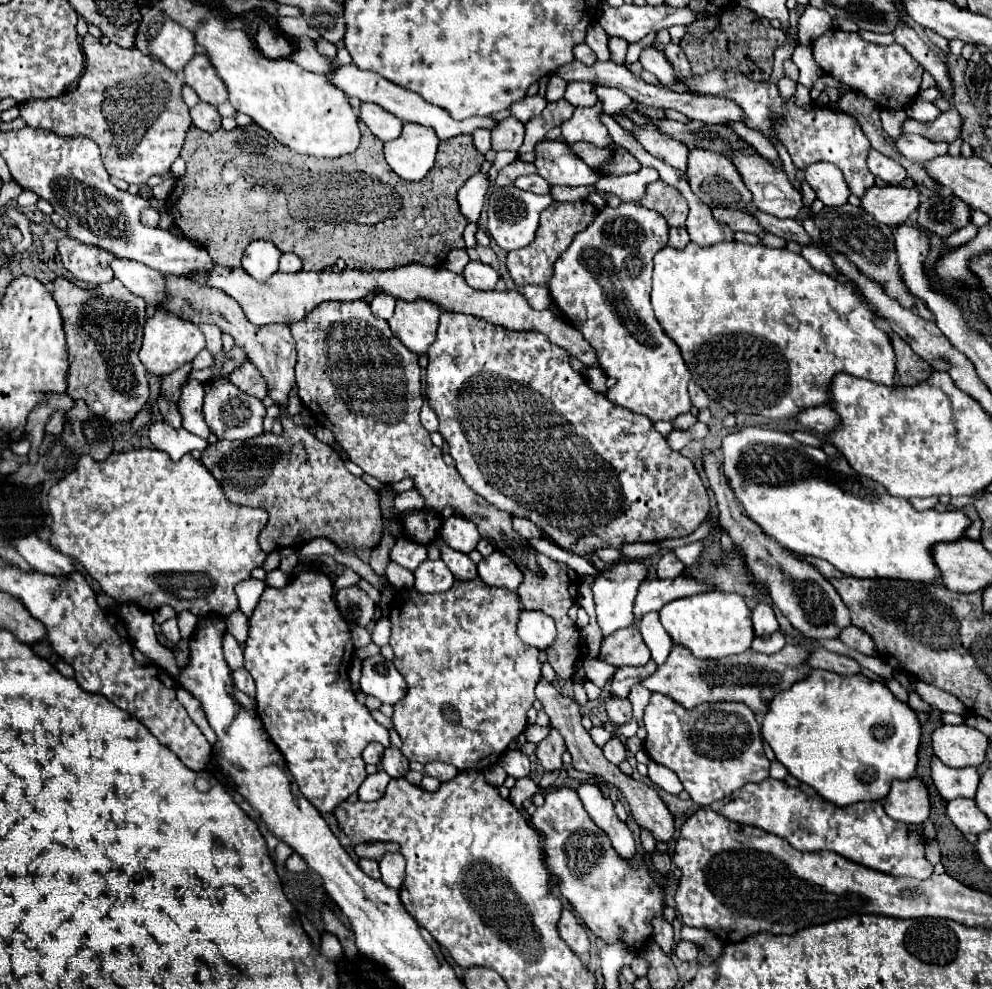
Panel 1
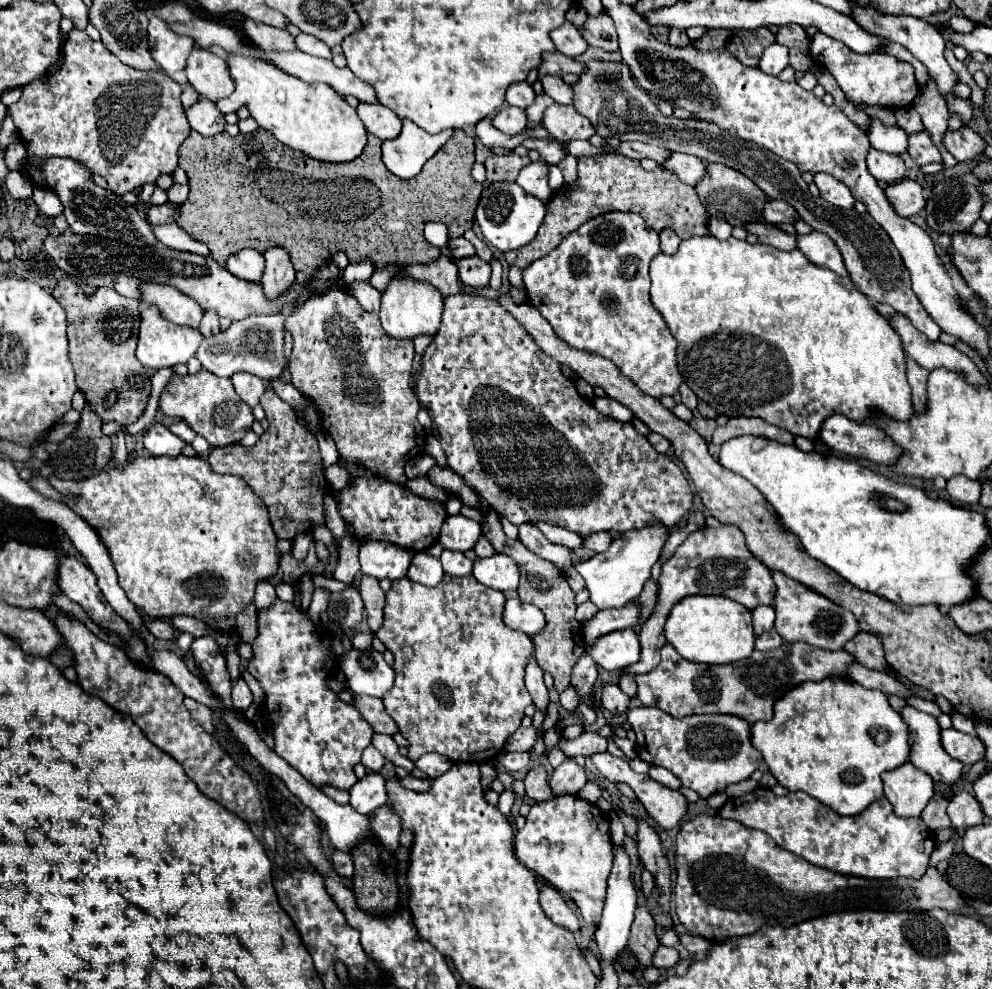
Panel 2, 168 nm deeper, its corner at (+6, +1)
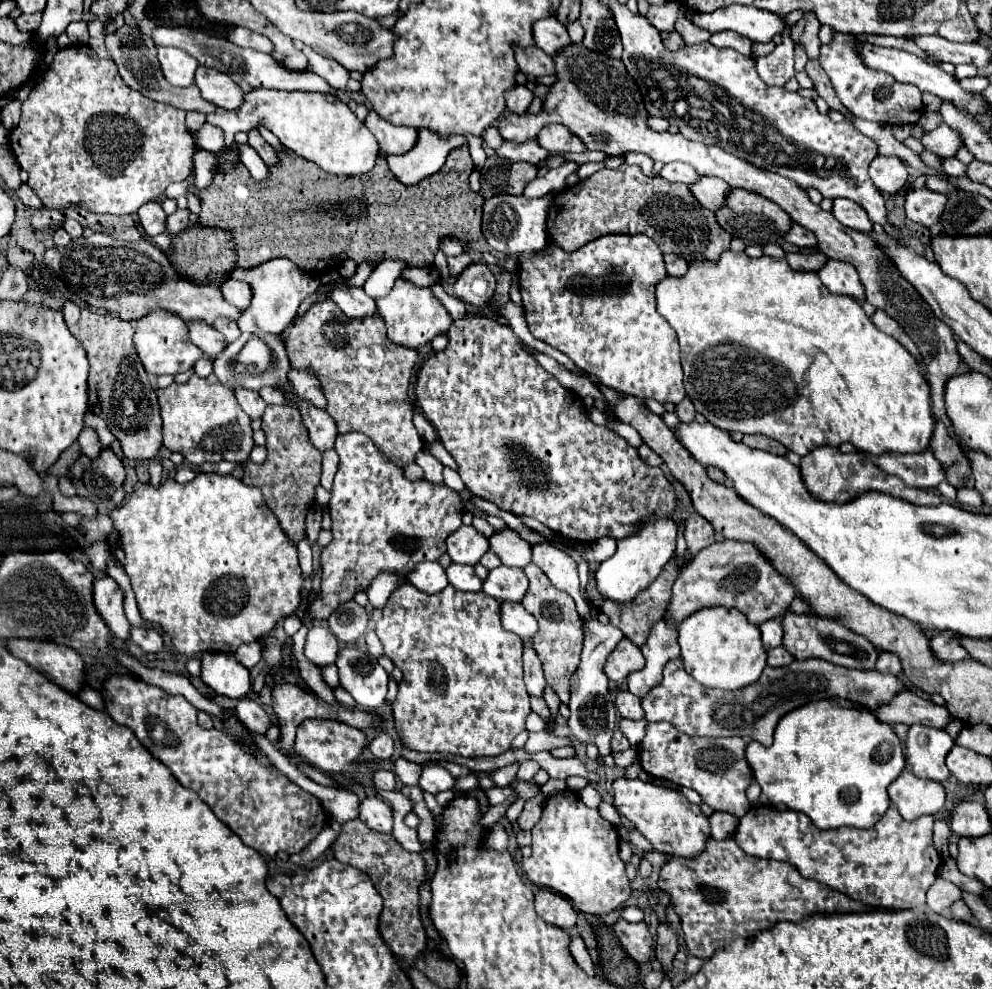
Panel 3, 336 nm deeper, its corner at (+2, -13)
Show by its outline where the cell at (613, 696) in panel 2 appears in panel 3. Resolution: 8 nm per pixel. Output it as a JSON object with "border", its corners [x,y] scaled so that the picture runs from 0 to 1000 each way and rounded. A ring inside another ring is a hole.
{"border":[[[623,699],[621,701],[621,717],[629,727],[637,727],[643,729],[649,725],[649,719],[645,715],[645,707],[639,705],[635,699]]]}

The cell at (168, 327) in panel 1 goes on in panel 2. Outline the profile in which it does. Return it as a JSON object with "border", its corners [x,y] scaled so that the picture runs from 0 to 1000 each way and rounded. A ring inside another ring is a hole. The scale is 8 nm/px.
{"border":[[[141,308],[141,337],[139,337],[139,353],[137,353],[137,361],[145,371],[153,371],[153,373],[163,373],[163,371],[173,371],[177,367],[190,367],[190,363],[198,357],[202,345],[204,345],[204,337],[198,333],[190,333],[190,331],[181,331],[171,327],[169,323],[163,321],[161,312],[157,312],[155,308]]]}

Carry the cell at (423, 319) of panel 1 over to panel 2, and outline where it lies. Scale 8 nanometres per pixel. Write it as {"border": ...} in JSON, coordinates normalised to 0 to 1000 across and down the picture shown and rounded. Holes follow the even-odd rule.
{"border":[[[397,280],[385,294],[385,310],[381,319],[387,335],[393,341],[417,343],[419,339],[438,339],[446,325],[446,314],[448,314],[448,300],[438,288],[429,284],[419,284],[415,280]]]}

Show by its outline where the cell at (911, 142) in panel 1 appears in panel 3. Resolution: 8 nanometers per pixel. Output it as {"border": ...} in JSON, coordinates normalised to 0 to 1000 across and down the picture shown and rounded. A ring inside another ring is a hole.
{"border":[[[956,159],[956,161],[950,161],[950,173],[958,179],[968,179],[974,175],[974,167],[968,165],[964,159]]]}

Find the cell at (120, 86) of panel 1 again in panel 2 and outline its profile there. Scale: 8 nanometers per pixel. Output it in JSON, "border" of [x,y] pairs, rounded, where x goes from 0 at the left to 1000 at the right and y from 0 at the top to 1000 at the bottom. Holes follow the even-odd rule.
{"border":[[[73,29],[63,46],[63,60],[56,72],[28,84],[22,98],[10,106],[10,118],[26,145],[30,161],[71,159],[109,183],[117,197],[137,193],[147,185],[157,185],[159,177],[179,169],[179,149],[192,137],[192,124],[181,104],[181,86],[167,74],[145,74],[125,66],[103,41],[95,41],[87,31]]]}

